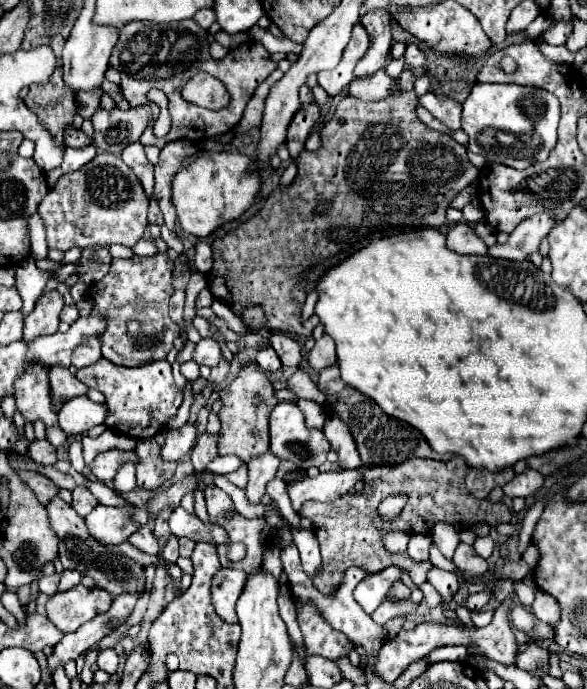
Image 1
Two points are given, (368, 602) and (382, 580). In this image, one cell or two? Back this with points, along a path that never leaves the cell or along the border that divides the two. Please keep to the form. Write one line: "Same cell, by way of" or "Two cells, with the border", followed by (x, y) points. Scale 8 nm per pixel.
Same cell, by way of (377, 591)

